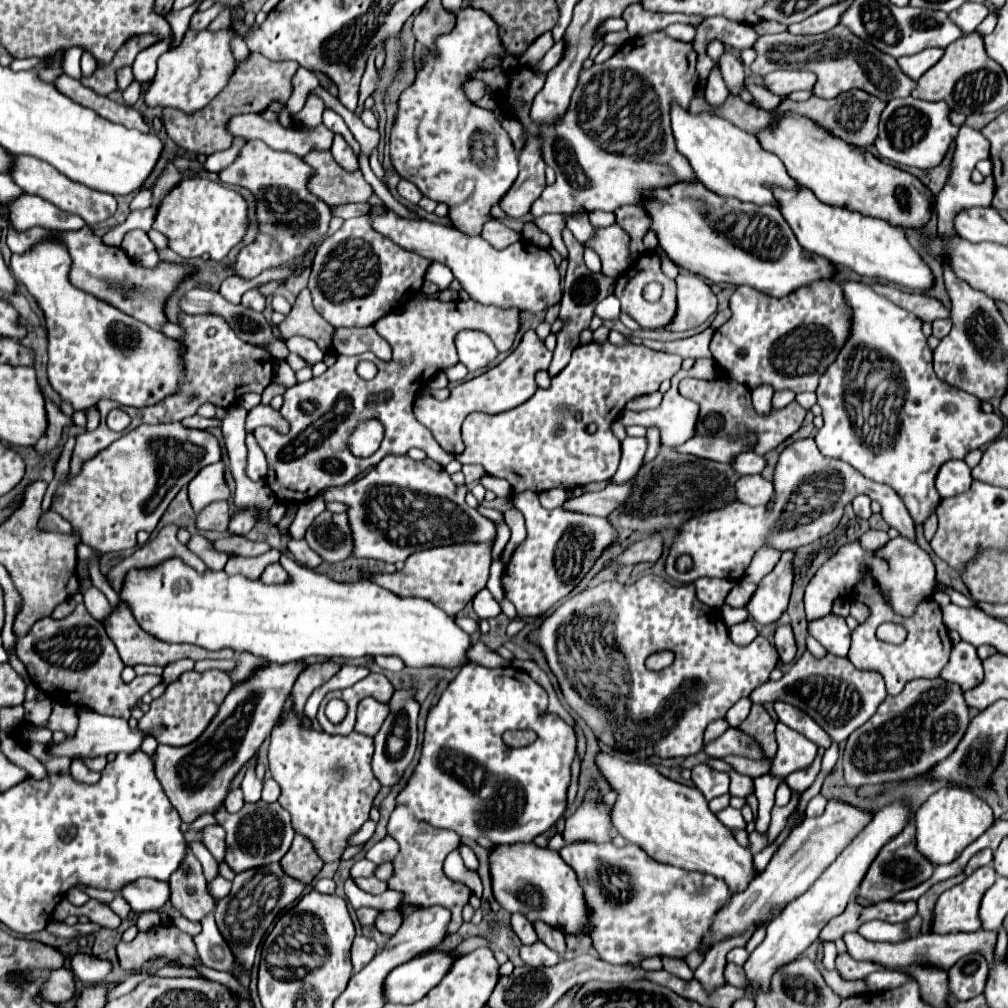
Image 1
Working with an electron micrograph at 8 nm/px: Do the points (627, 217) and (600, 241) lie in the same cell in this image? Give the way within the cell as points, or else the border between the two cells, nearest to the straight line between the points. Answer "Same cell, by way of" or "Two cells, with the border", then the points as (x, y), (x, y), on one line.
Two cells, with the border (615, 222), (619, 223), (622, 226), (622, 229), (625, 229), (630, 234), (632, 259), (634, 261)

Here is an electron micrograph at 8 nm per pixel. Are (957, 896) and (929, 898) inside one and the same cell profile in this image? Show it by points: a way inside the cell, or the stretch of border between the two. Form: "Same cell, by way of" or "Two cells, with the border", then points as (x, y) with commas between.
Two cells, with the border (931, 932), (931, 922), (938, 897), (944, 891), (965, 881), (967, 876)

